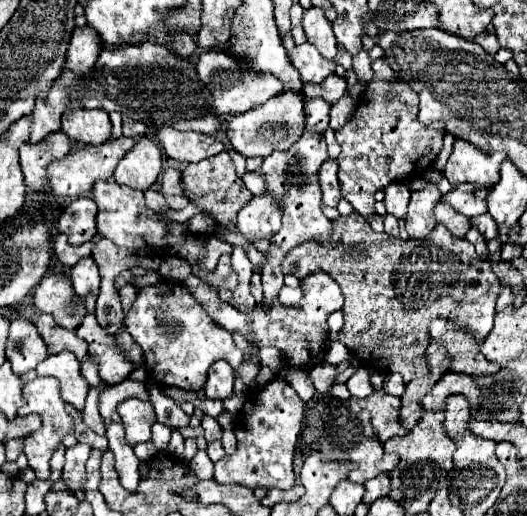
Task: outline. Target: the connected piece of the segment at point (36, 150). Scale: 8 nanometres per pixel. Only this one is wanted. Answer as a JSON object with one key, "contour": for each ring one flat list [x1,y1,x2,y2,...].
{"contour":[[63,131,47,137,39,145,33,145,33,143,23,145,23,149,19,149,19,155,21,155,21,169,23,169,25,185,37,193,47,191,49,189,49,179,47,179,49,163,67,157,69,151,71,151,71,139]]}

